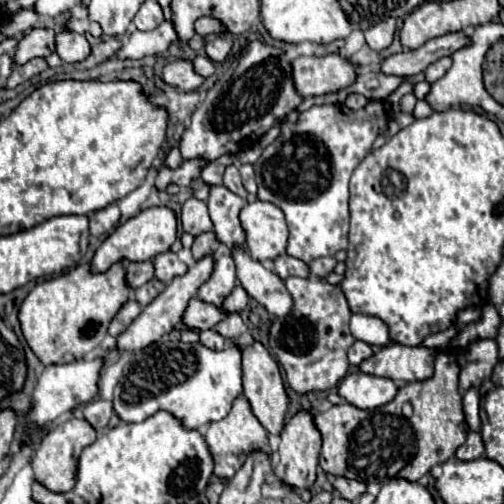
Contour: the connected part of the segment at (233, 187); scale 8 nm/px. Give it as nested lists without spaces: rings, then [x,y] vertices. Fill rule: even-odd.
[[[227,166],[227,170],[225,170],[225,176],[223,176],[223,184],[231,190],[231,192],[235,192],[237,196],[241,196],[241,198],[245,198],[247,196],[247,190],[243,188],[243,184],[241,184],[241,174],[239,174],[239,168],[237,166]]]

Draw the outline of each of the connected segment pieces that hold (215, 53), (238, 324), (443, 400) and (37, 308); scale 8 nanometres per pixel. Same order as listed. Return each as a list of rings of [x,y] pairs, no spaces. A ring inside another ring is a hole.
[[[213,38],[209,44],[207,44],[207,56],[213,60],[213,62],[223,62],[227,58],[227,54],[231,52],[231,42],[229,38]]]
[[[233,314],[231,318],[225,318],[223,322],[219,322],[219,324],[215,324],[213,326],[213,330],[217,332],[217,334],[221,334],[223,338],[233,338],[233,336],[237,336],[237,338],[243,338],[245,334],[247,334],[247,326],[243,324],[243,320],[239,318],[239,314]]]
[[[487,304],[483,308],[481,320],[467,324],[447,344],[447,350],[435,352],[435,372],[431,378],[405,384],[399,388],[397,396],[381,408],[359,410],[351,404],[339,404],[315,414],[313,422],[323,436],[319,466],[333,476],[345,476],[365,484],[385,484],[391,478],[405,478],[409,482],[415,482],[425,476],[435,464],[447,462],[467,438],[467,424],[459,396],[461,366],[457,362],[457,354],[467,350],[467,346],[479,338],[497,338],[501,322],[503,320],[497,308],[493,304]],[[405,402],[413,404],[411,424],[401,414],[401,406]]]
[[[121,262],[113,264],[103,274],[91,274],[89,264],[83,264],[67,274],[39,282],[27,294],[19,308],[21,332],[29,348],[45,366],[75,362],[101,344],[111,318],[127,298],[129,288],[125,284],[125,266]]]

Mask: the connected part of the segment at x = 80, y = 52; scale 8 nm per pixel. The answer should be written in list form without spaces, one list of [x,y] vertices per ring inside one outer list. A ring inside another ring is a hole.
[[[61,28],[57,30],[57,54],[63,62],[81,62],[91,54],[91,44],[85,34]]]

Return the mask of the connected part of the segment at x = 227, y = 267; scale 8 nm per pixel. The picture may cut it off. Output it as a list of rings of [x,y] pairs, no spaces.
[[[219,254],[215,256],[215,268],[211,278],[199,288],[197,296],[199,300],[221,306],[227,294],[235,288],[235,264],[229,254]]]

